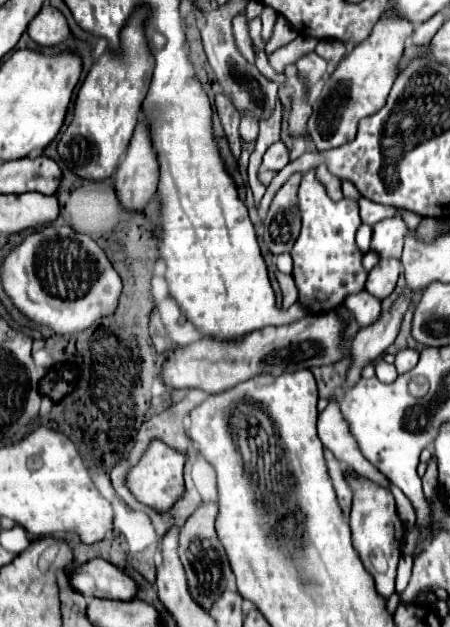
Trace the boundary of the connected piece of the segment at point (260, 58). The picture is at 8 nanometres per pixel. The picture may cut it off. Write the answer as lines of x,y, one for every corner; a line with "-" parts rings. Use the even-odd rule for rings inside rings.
256,49
256,67
262,71
262,75
266,75
266,79
272,79
272,81
276,81
276,83
284,83
284,73
274,71
274,69
270,67
270,63
268,63
266,53
262,53
262,51
258,51
258,49

